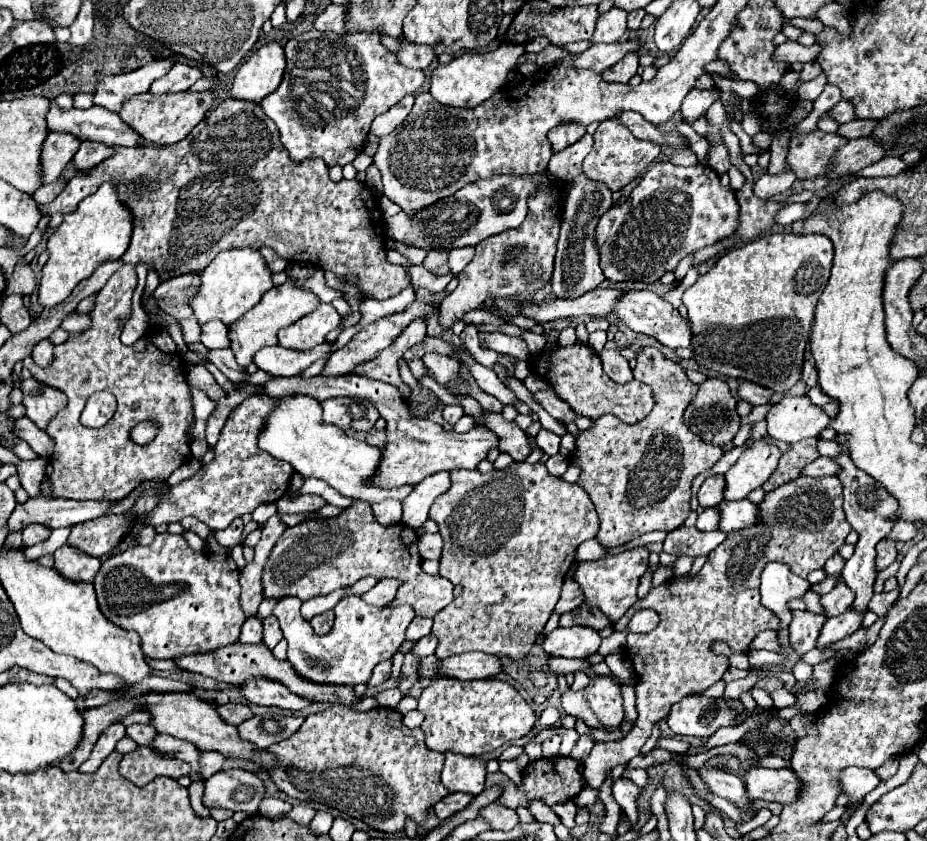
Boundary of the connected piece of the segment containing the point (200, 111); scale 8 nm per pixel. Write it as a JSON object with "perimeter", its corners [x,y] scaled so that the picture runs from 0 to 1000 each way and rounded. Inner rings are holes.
{"perimeter":[[[196,108],[190,113],[170,113],[170,115],[166,115],[162,111],[153,111],[153,113],[138,118],[127,137],[145,156],[151,156],[151,161],[157,165],[157,170],[188,172],[188,170],[196,168],[220,141],[220,134],[229,127],[229,120],[231,120],[231,111],[227,111],[227,108],[218,108],[218,111]]]}

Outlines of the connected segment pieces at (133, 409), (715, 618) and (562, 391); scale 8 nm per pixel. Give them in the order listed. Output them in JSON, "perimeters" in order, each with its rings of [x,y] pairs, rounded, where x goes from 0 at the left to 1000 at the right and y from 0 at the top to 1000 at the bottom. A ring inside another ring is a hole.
{"perimeters":[[[[142,315],[129,317],[117,337],[108,344],[104,353],[104,365],[97,370],[99,386],[95,394],[86,398],[76,398],[76,403],[69,410],[58,413],[58,429],[52,436],[41,436],[35,429],[35,422],[30,422],[24,432],[35,441],[35,446],[65,465],[71,467],[73,472],[73,484],[52,503],[50,515],[58,524],[58,539],[56,539],[56,553],[58,562],[54,565],[56,574],[56,589],[58,591],[69,591],[69,593],[82,593],[82,596],[95,596],[95,593],[117,593],[117,596],[129,596],[134,593],[140,584],[145,584],[153,572],[164,570],[164,567],[177,567],[181,570],[194,553],[198,553],[205,546],[205,527],[201,524],[201,510],[205,505],[205,498],[209,496],[205,467],[203,467],[203,455],[198,448],[198,432],[192,422],[186,420],[175,420],[164,410],[164,401],[155,398],[149,403],[145,410],[132,410],[129,408],[129,396],[134,382],[140,377],[140,356],[147,341],[147,322]],[[104,465],[119,465],[125,477],[127,486],[123,496],[110,508],[110,510],[93,510],[86,505],[86,491],[88,484],[93,482],[95,472]],[[151,501],[166,501],[170,503],[173,515],[168,517],[166,524],[162,524],[155,532],[149,532],[140,522],[140,512],[145,505]]],[[[861,567],[854,574],[848,574],[846,579],[839,579],[831,586],[826,586],[824,596],[818,598],[820,603],[820,622],[816,622],[816,627],[805,627],[805,631],[794,631],[790,636],[783,639],[781,646],[777,646],[777,650],[772,650],[772,655],[768,655],[757,674],[757,679],[749,686],[749,688],[738,688],[738,686],[727,686],[706,700],[701,700],[701,705],[686,715],[686,722],[682,722],[682,727],[677,727],[673,731],[673,736],[667,736],[662,741],[665,750],[673,750],[677,738],[682,736],[682,731],[690,724],[706,724],[712,734],[712,741],[708,748],[703,748],[701,753],[680,753],[677,755],[677,781],[684,791],[684,798],[688,803],[688,815],[686,815],[686,843],[688,843],[688,855],[684,860],[684,867],[677,872],[675,879],[671,879],[669,883],[643,883],[636,900],[630,905],[630,929],[632,936],[636,938],[645,938],[652,931],[654,919],[658,919],[667,907],[677,907],[680,902],[684,902],[693,886],[697,883],[697,879],[703,872],[706,860],[714,857],[723,841],[727,836],[731,836],[736,829],[744,826],[744,824],[755,824],[759,819],[764,819],[768,812],[777,810],[777,798],[781,795],[781,791],[785,791],[783,781],[770,779],[766,774],[766,767],[775,760],[783,762],[794,776],[805,776],[809,762],[816,757],[816,753],[826,750],[826,748],[837,748],[840,743],[840,736],[822,719],[820,719],[820,681],[824,677],[824,672],[828,667],[846,667],[854,681],[869,686],[874,679],[878,677],[887,677],[891,665],[902,660],[904,650],[910,648],[913,636],[919,631],[917,622],[910,615],[910,605],[908,605],[908,574],[904,572],[904,567]]],[[[619,408],[613,413],[602,410],[595,420],[583,420],[578,427],[572,427],[572,439],[580,448],[589,451],[598,467],[615,482],[615,486],[621,493],[630,493],[634,498],[645,498],[652,491],[665,493],[669,501],[684,505],[690,498],[695,498],[703,484],[706,484],[706,470],[703,463],[690,453],[677,453],[673,458],[662,455],[649,439],[647,424],[634,408]]]]}

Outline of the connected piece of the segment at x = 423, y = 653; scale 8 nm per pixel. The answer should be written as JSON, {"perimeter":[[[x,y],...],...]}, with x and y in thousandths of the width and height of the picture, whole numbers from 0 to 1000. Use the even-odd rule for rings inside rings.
{"perimeter":[[[462,755],[462,757],[453,760],[453,762],[447,767],[444,776],[447,776],[447,779],[451,779],[451,781],[462,781],[462,779],[468,779],[470,767],[472,767],[472,760],[470,760],[468,755]]]}

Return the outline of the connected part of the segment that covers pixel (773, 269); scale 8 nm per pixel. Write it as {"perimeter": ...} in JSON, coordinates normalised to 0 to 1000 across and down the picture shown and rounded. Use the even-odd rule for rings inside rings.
{"perimeter":[[[837,277],[787,296],[736,351],[736,360],[742,365],[742,384],[746,389],[746,427],[755,436],[775,446],[805,451],[837,467],[857,460],[865,444],[878,365],[893,337],[898,306],[900,294],[891,279]]]}

